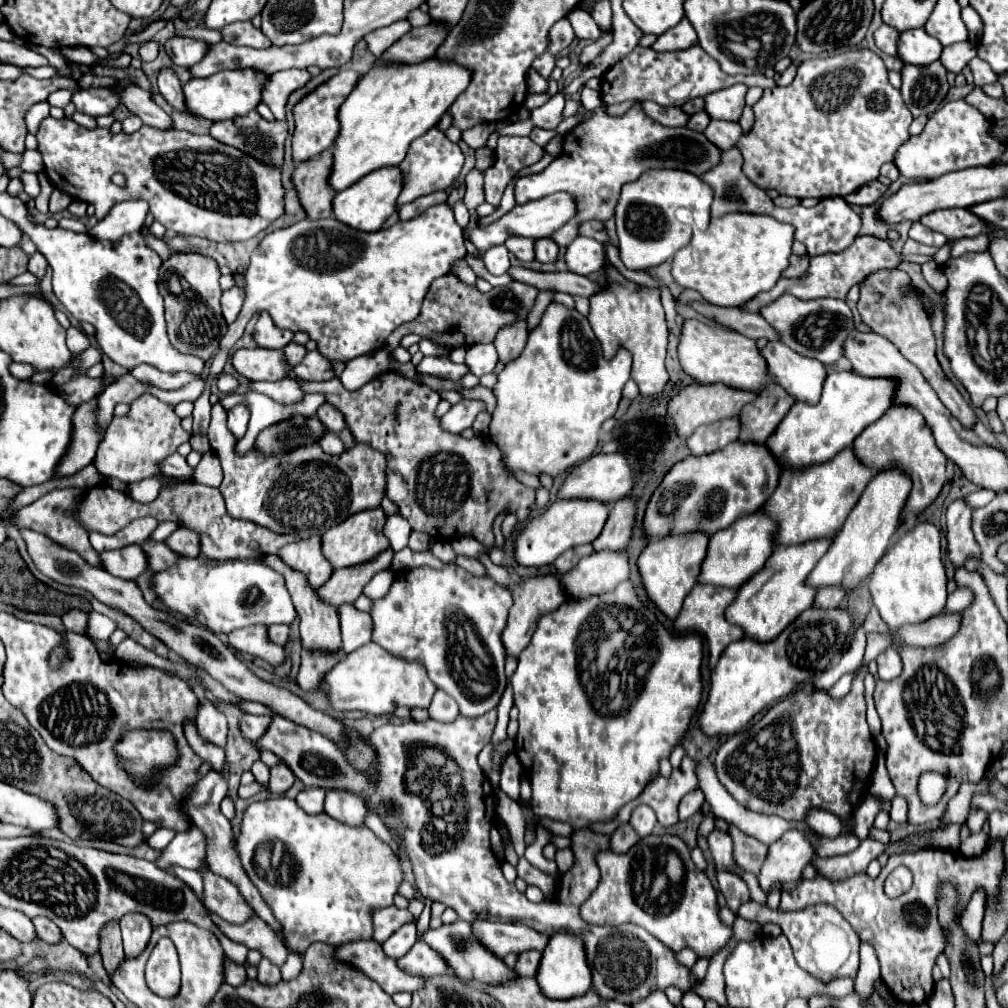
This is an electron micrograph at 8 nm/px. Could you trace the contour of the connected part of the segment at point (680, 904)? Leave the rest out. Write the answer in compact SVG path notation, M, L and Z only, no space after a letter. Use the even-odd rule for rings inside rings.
M650 835L640 839L624 855L616 855L612 851L598 851L596 863L600 867L602 879L592 897L580 907L580 915L584 921L594 925L634 923L644 927L650 935L660 939L674 953L688 947L698 955L698 959L712 959L732 939L732 927L724 925L724 921L718 915L720 907L710 879L692 863L690 849L680 837ZM668 849L670 853L680 857L684 867L682 877L672 877L666 871ZM654 879L658 879L660 883L666 881L668 887L652 887Z

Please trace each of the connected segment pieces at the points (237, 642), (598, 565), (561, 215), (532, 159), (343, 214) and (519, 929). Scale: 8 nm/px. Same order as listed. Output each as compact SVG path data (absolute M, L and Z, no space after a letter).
M252 625L252 627L236 629L228 633L228 645L240 653L250 653L254 657L260 657L268 661L272 667L278 667L286 661L284 649L268 641L264 625Z
M596 551L562 575L562 587L574 599L584 599L586 595L602 595L612 591L620 581L630 577L628 553L624 551Z
M556 193L532 203L524 203L524 205L516 205L510 213L506 213L504 217L500 217L498 221L480 227L476 225L472 231L464 229L464 237L470 239L476 249L480 253L484 253L486 249L490 249L492 245L500 245L504 243L508 237L512 235L520 235L520 237L532 237L532 239L542 239L542 237L550 237L558 227L562 227L568 219L572 219L572 215L576 215L576 203L572 197L568 197L566 193Z
M500 137L498 149L494 153L494 163L484 171L486 203L498 207L502 191L512 179L510 175L534 165L542 159L542 155L544 149L538 147L530 137Z
M384 167L372 171L352 187L340 191L334 199L334 217L358 231L382 229L384 221L396 211L396 199L400 195L400 167Z
M478 921L472 923L478 939L500 957L506 957L508 953L522 953L522 951L544 951L548 945L548 935L538 933L524 925L508 925L498 921Z

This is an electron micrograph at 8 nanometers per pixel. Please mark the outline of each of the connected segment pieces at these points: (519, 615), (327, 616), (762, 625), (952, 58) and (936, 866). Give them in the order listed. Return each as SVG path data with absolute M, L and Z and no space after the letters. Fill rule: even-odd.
M482 557L480 559L484 565L486 565L486 571L488 571L488 577L494 579L496 583L500 583L502 587L506 587L512 597L514 597L514 605L510 609L510 617L508 617L508 625L504 629L504 647L506 647L506 653L508 655L514 655L518 657L520 651L528 645L534 629L536 629L536 623L542 615L554 611L556 607L560 607L564 601L566 601L566 593L564 589L560 587L560 575L536 575L536 577L528 577L528 579L522 579L520 583L508 583L508 571L504 567L498 567L498 565L492 565L492 561L488 557Z
M266 555L264 557L264 563L270 565L272 569L276 569L278 573L284 575L286 579L286 587L292 595L292 603L300 615L300 641L302 641L302 647L308 649L308 651L328 651L328 653L336 653L340 651L342 647L342 641L340 641L340 623L338 623L338 613L332 605L324 603L318 599L316 591L312 591L312 587L308 585L306 577L292 571L290 567L286 567L276 555Z
M832 539L824 543L804 543L804 547L776 547L766 565L752 575L740 589L736 603L726 609L726 619L744 629L746 637L756 637L758 641L776 639L804 609L812 605L816 591L804 583L812 573L812 567L820 561L820 555L828 551Z
M964 41L964 43L956 43L952 47L946 47L942 51L940 61L948 71L960 73L972 57L976 57L976 47L970 41Z
M1002 841L988 843L978 857L964 857L958 851L946 849L922 849L918 853L894 855L888 859L888 865L882 869L878 879L870 879L866 873L856 873L842 881L830 881L818 873L814 879L800 879L792 891L782 893L782 911L798 911L812 903L834 905L860 935L860 939L874 945L882 965L882 981L894 993L894 997L906 1005L920 1005L932 993L932 967L936 965L936 957L944 953L946 947L946 933L938 923L940 885L950 883L956 889L958 905L954 907L954 913L958 919L964 915L972 893L978 889L986 893L984 907L992 909L998 903L1006 861L1002 845ZM900 865L912 871L914 883L908 893L890 899L884 893L884 881Z

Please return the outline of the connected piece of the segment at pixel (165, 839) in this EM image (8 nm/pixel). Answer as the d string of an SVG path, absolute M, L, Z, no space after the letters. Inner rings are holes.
M156 829L156 833L146 839L146 845L150 845L156 851L162 851L174 839L174 835L176 833L172 829Z

